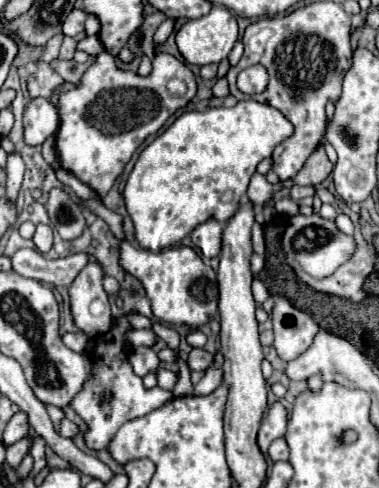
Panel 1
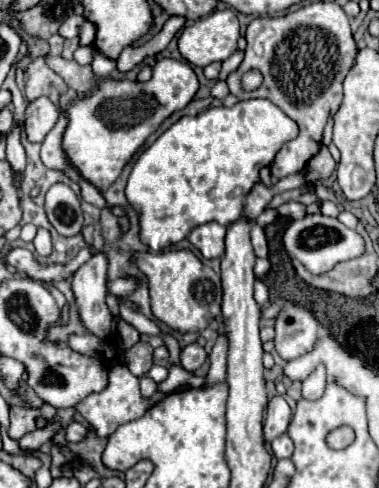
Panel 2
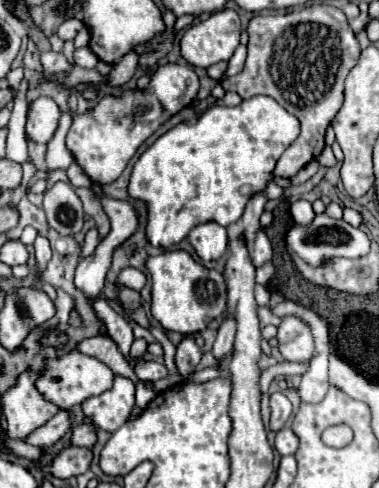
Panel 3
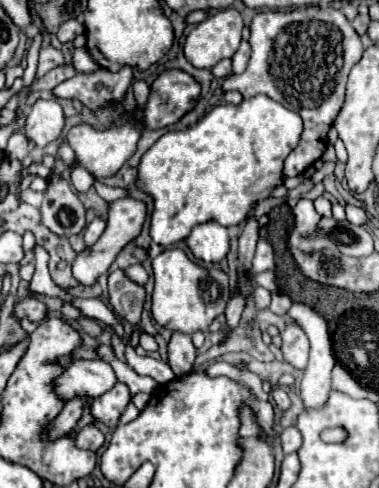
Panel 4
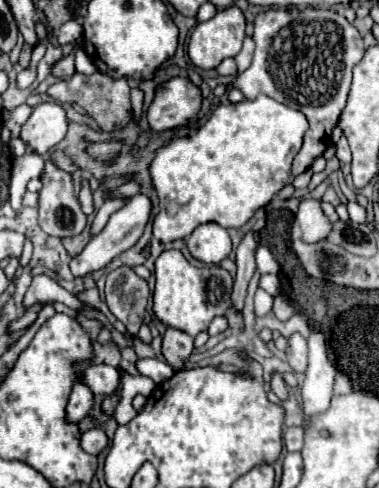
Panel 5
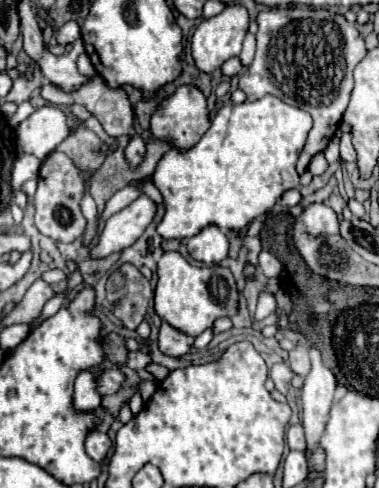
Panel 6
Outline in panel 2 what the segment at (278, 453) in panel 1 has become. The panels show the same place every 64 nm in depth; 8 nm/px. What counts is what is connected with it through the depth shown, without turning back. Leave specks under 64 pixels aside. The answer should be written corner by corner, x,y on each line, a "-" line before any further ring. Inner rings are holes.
282,434
276,440
272,440
270,448
272,448
272,454
276,458
290,458
292,452
294,452
294,444
292,444
292,440
290,440
288,434

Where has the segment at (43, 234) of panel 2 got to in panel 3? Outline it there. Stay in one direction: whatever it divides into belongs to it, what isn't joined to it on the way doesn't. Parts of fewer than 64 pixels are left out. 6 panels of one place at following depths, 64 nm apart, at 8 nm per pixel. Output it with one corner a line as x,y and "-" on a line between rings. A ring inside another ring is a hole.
38,234
38,238
34,240
34,248
36,248
36,260
38,260
38,270
36,270
36,274
42,274
42,268
46,266
46,262
48,262
50,256
52,256
50,242
46,240
46,236

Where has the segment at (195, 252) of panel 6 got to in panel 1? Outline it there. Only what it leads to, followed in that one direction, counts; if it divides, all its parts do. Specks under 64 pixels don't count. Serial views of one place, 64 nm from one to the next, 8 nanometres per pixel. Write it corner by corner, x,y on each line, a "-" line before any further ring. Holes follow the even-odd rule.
208,220
208,222
200,224
200,226
196,226
194,232
190,234
192,242
202,250
202,254
206,258
212,258
212,256
220,254
222,228
224,228
224,224
220,224
218,220

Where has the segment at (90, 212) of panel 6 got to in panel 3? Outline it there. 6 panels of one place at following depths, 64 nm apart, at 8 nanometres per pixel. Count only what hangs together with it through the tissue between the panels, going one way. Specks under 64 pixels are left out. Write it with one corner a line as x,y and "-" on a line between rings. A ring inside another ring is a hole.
76,162
68,166
66,174
68,174
68,178
70,178
72,186
84,186
84,188
88,188
88,186
92,184
92,182
90,182
90,178
84,174
84,170
82,170
82,168
80,168

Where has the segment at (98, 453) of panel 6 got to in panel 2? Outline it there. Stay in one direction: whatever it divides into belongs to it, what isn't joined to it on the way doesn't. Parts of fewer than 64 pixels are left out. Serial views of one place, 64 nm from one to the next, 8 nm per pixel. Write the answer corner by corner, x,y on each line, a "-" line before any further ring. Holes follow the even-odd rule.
70,422
70,424
66,424
64,434
66,434
68,442
80,442
86,436
86,428
82,424
78,424
78,422

